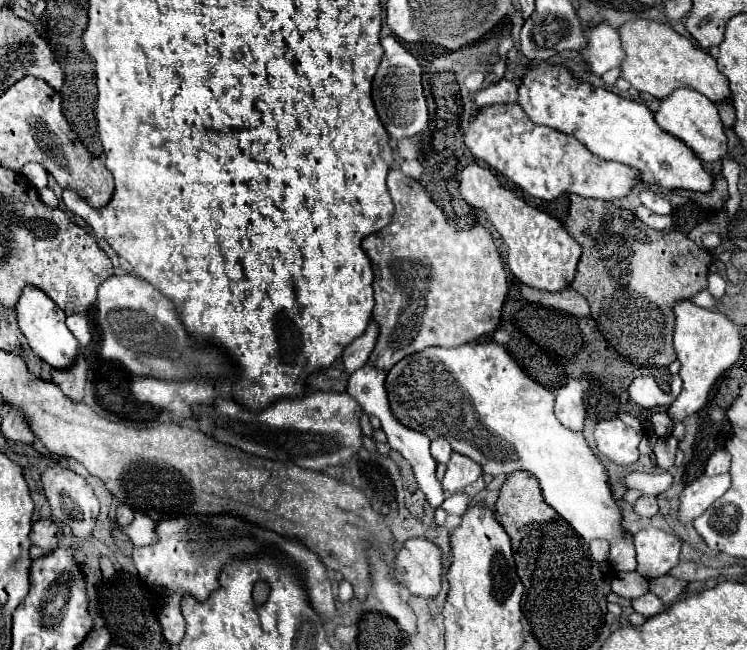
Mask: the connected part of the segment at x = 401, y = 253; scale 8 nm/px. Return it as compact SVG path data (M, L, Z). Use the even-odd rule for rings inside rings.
M389 171L387 187L389 187L391 199L395 203L393 221L391 221L389 227L381 229L377 235L369 235L361 243L363 249L365 249L365 253L369 255L373 271L375 271L375 283L373 283L373 289L375 289L375 309L373 309L373 319L379 323L379 329L381 329L379 337L377 337L377 345L375 345L371 357L369 357L369 363L375 365L375 367L379 367L379 369L385 369L385 371L391 369L403 357L407 357L411 353L417 353L417 351L421 351L425 347L433 347L433 345L439 345L439 347L459 347L459 345L477 341L483 335L493 333L499 327L499 323L501 323L501 311L503 311L503 303L505 303L505 269L503 269L503 261L501 261L501 255L495 249L495 241L493 241L491 233L483 225L475 223L471 229L465 229L465 231L457 231L455 227L451 229L445 213L437 211L437 205L431 201L431 197L423 189L423 185L419 181L403 175L401 171Z

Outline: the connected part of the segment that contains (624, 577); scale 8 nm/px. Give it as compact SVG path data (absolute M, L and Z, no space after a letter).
M636 571L620 572L611 582L611 591L623 598L633 600L649 591L649 581Z

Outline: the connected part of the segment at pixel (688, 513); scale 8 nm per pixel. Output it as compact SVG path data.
M723 473L717 477L701 475L695 483L683 489L681 505L679 505L679 519L685 523L705 513L729 489L729 485L731 485L729 473Z

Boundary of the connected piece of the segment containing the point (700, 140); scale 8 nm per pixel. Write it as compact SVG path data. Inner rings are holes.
M681 87L681 89L675 89L669 97L661 99L659 111L655 113L655 121L663 131L667 131L667 133L679 137L683 143L687 143L705 163L713 163L727 153L727 137L725 137L723 123L719 119L715 103L693 89Z

